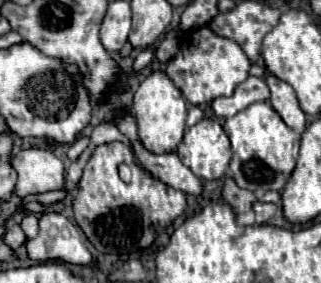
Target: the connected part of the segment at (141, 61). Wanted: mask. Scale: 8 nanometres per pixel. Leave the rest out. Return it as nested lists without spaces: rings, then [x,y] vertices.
[[[151,49],[142,50],[137,57],[134,59],[133,69],[142,70],[144,67],[149,65],[154,58],[154,52]]]

